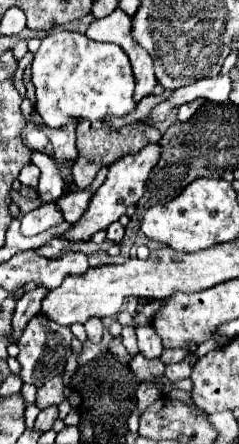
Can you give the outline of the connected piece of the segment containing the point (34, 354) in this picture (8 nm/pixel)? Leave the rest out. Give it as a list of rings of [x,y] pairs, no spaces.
[[[40,313],[34,315],[28,321],[28,325],[24,327],[22,337],[18,339],[18,347],[20,347],[18,361],[22,365],[22,371],[20,371],[22,381],[24,383],[32,383],[36,387],[42,387],[48,379],[52,379],[54,375],[62,373],[64,367],[66,367],[66,359],[72,355],[70,341],[72,341],[70,327],[58,325],[56,321],[48,319],[46,315],[40,315]]]

